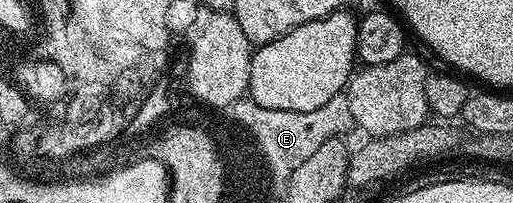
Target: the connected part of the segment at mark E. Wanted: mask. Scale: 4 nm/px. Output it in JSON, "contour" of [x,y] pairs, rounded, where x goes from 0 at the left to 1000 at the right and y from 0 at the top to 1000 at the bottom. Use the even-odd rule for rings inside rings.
{"contour":[[[663,468],[641,488],[634,527],[618,527],[618,547],[532,547],[524,527],[503,532],[487,488],[468,488],[454,522],[458,576],[483,635],[487,690],[509,709],[520,754],[528,833],[538,877],[552,877],[575,823],[595,803],[626,704],[651,675],[667,680],[676,631],[686,631],[684,552],[674,473]]]}

